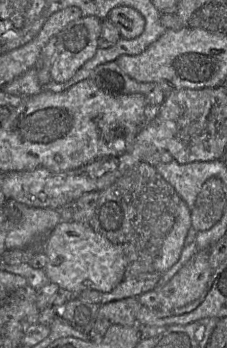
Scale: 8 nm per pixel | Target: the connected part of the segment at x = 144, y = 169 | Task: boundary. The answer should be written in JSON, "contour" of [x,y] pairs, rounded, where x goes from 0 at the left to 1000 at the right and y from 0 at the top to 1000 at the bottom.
{"contour":[[[643,466],[612,468],[489,534],[436,549],[388,647],[542,718],[555,739],[546,799],[678,779],[674,756],[771,641],[797,575],[687,480]]]}

